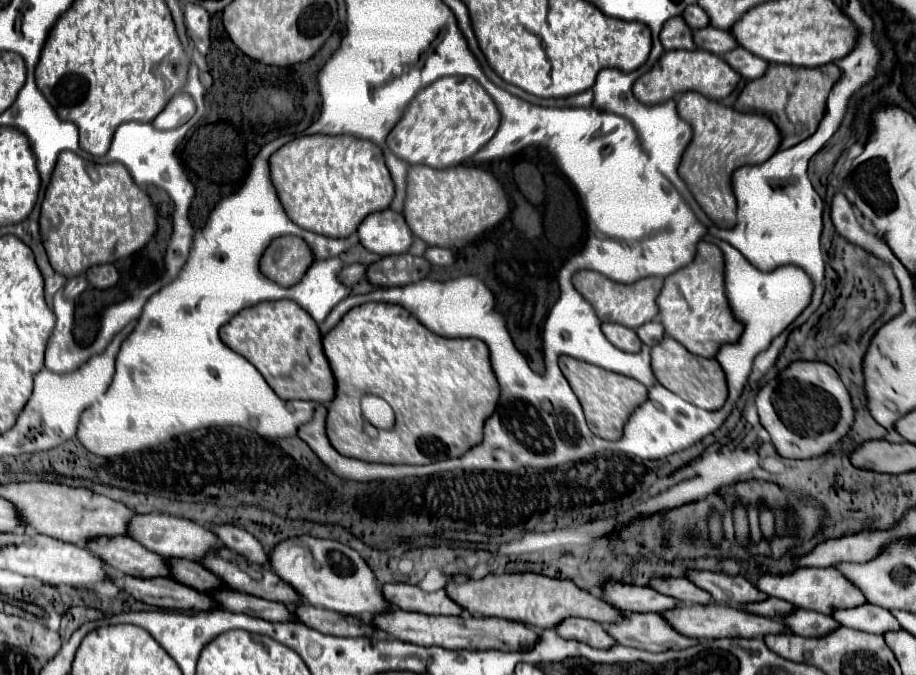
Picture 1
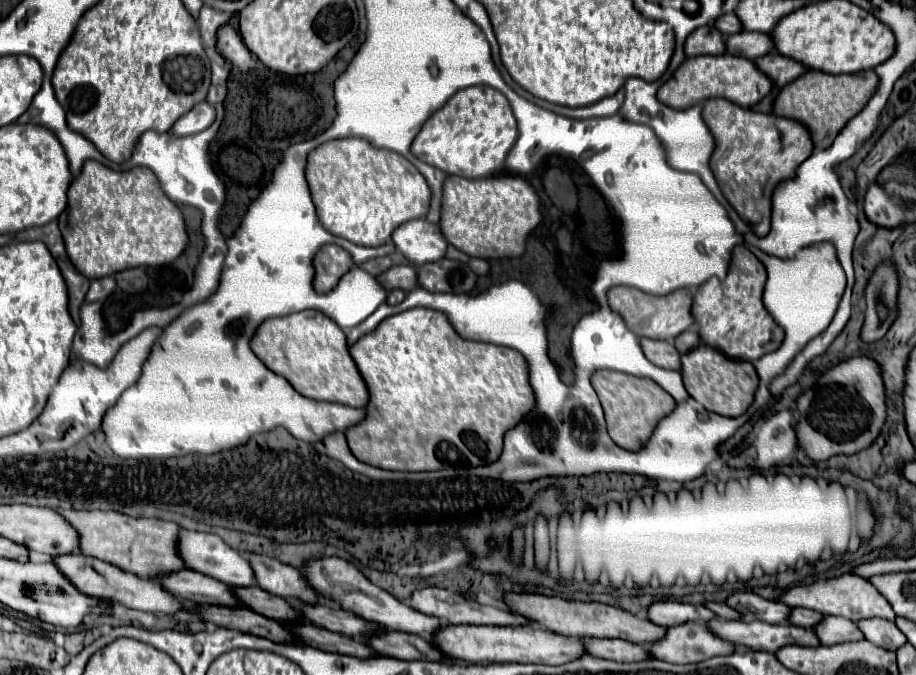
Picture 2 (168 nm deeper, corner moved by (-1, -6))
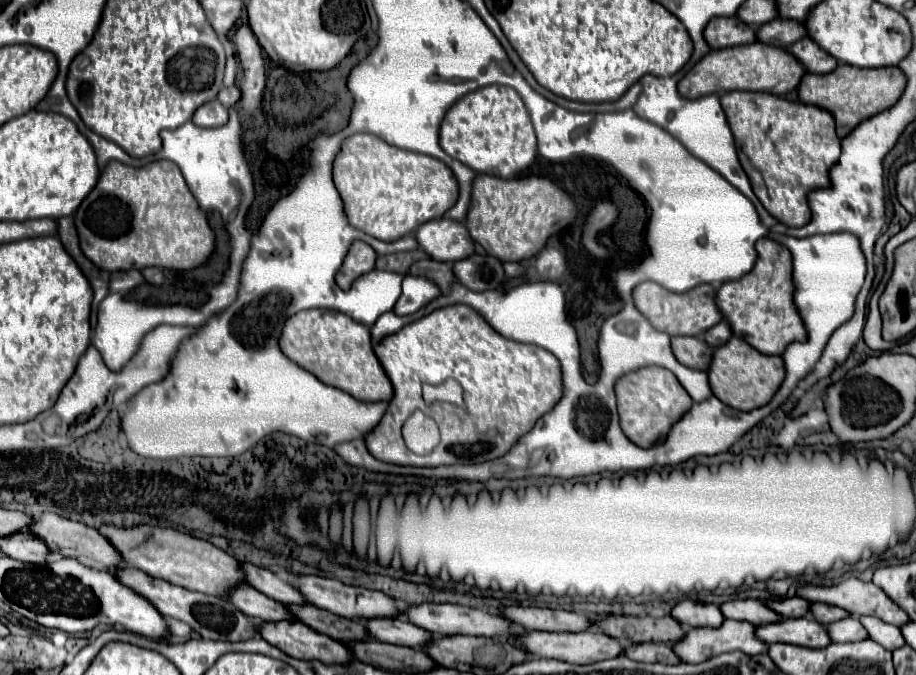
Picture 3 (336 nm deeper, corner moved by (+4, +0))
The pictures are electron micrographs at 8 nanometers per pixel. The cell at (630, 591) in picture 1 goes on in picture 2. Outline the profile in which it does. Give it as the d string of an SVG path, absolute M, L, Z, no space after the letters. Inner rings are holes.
M656 601L648 607L648 619L660 627L672 627L686 621L710 621L710 613L704 605L690 605L678 601Z

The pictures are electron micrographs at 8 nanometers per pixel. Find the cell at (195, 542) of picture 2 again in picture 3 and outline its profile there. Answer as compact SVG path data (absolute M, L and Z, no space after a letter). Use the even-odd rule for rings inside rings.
M243 563L243 571L247 571L247 579L249 579L251 587L265 593L267 597L271 597L287 607L289 605L307 605L307 599L303 599L301 593L287 579L277 577L269 569L261 569L261 567Z

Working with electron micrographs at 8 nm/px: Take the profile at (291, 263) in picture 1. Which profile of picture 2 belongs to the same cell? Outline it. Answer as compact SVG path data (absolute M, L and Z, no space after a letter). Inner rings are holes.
M324 245L324 249L320 249L312 259L312 267L316 269L316 291L326 293L352 267L352 259L344 249Z

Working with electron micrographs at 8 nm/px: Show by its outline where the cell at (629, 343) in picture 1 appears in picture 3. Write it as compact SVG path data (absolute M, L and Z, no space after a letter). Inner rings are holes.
M673 337L671 339L675 357L687 365L707 371L713 359L713 347L709 347L701 337Z

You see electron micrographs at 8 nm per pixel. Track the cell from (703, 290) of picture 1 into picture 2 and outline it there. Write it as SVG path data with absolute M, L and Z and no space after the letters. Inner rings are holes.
M736 245L736 249L732 249L726 279L708 279L692 297L692 317L698 327L700 341L722 351L726 357L740 361L754 361L774 351L782 341L782 329L772 321L762 305L764 281L764 267L744 245Z

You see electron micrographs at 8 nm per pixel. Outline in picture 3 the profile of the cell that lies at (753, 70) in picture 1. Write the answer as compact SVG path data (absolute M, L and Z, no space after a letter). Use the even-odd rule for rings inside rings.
M805 37L797 43L793 43L791 47L787 47L803 65L809 73L827 73L833 71L839 61L831 59L831 55L827 55L827 51L823 51L813 39Z

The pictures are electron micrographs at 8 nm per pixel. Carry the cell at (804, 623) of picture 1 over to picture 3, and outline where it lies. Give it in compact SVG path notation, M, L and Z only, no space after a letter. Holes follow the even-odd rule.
M841 619L829 625L829 637L835 643L847 643L847 641L863 641L869 635L865 627L859 623L859 619Z

